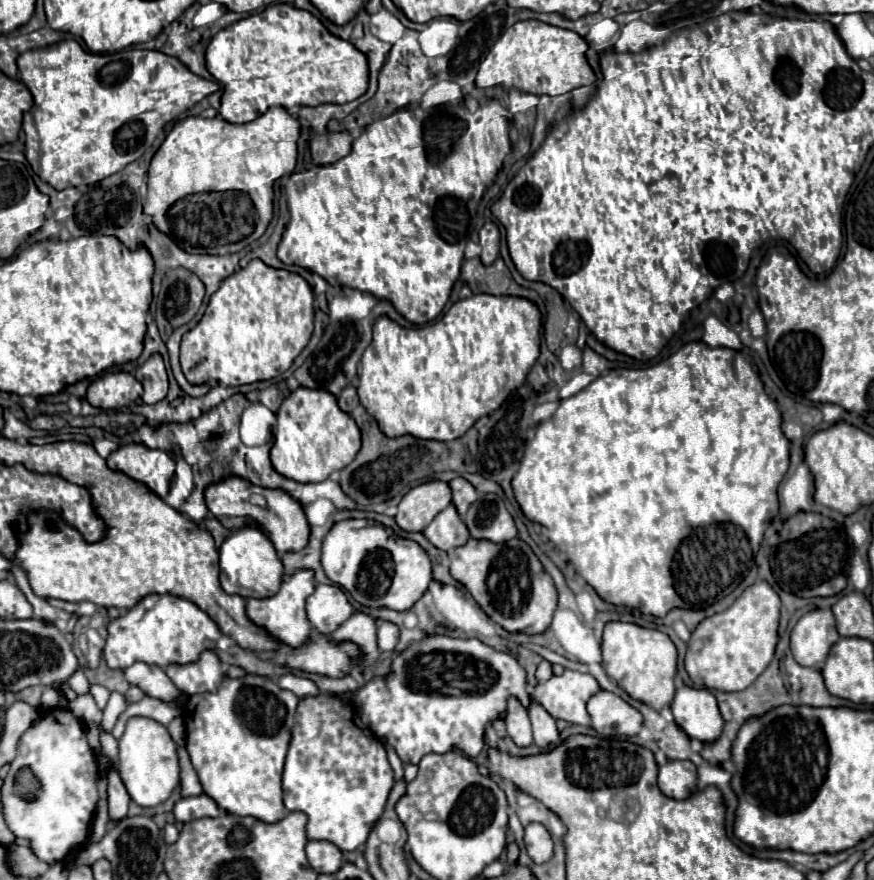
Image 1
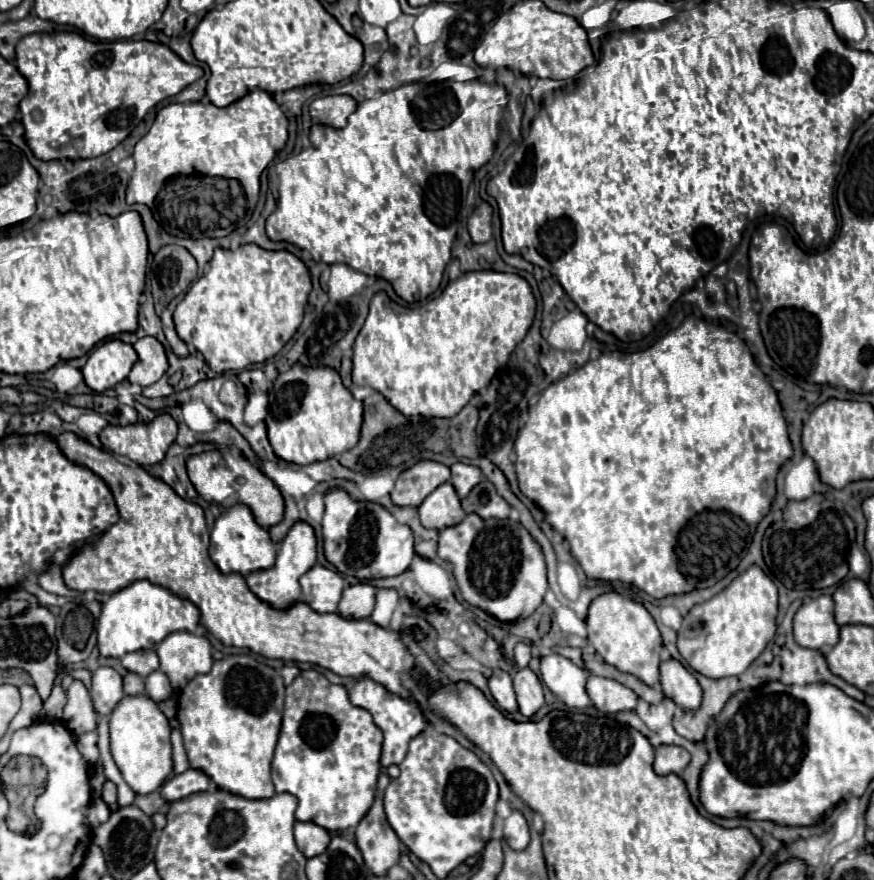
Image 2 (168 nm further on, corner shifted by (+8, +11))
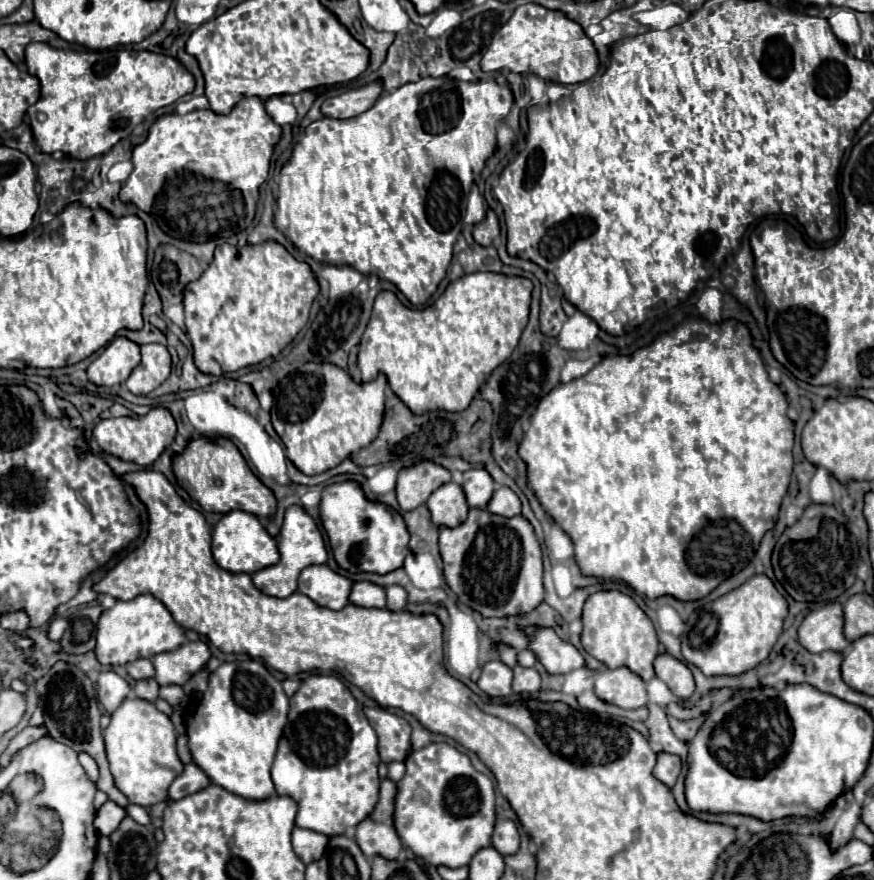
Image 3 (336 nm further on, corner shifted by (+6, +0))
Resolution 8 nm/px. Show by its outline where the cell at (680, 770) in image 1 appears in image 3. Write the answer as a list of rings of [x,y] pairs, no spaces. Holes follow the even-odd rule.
[[[659,753],[657,755],[657,765],[653,769],[653,775],[663,785],[667,785],[671,789],[677,781],[679,771],[681,771],[681,759],[677,759],[677,755],[669,755],[669,753]]]

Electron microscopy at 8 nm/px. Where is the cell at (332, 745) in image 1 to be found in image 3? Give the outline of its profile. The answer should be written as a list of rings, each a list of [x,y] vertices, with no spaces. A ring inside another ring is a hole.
[[[311,675],[301,681],[301,687],[291,697],[289,723],[285,725],[283,737],[279,739],[277,755],[271,767],[271,779],[279,795],[289,795],[297,801],[299,811],[295,825],[323,833],[327,837],[345,833],[347,827],[355,827],[359,821],[369,817],[379,795],[379,753],[377,735],[369,725],[363,707],[355,701],[351,691],[335,675]]]

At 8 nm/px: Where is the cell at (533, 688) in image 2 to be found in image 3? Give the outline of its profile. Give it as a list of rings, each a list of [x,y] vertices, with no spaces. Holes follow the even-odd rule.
[[[515,665],[513,667],[513,691],[515,693],[523,693],[523,691],[539,691],[541,689],[541,677],[533,667],[521,667]]]

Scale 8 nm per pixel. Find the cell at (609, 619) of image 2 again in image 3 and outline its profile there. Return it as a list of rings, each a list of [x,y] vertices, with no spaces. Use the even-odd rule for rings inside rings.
[[[597,591],[589,595],[583,607],[581,621],[583,621],[581,645],[589,655],[593,655],[609,669],[627,665],[643,681],[655,677],[653,659],[657,657],[657,645],[659,645],[657,633],[651,619],[629,595],[621,591]]]

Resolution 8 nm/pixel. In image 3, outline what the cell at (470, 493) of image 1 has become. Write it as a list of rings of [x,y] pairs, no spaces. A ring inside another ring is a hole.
[[[469,469],[463,473],[463,491],[471,507],[487,507],[495,491],[495,481],[485,469]]]

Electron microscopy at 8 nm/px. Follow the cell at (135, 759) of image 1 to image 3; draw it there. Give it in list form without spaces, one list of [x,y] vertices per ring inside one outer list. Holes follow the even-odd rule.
[[[127,697],[117,711],[111,713],[111,723],[103,731],[109,767],[115,787],[125,793],[129,803],[149,807],[169,799],[169,785],[183,771],[183,763],[175,747],[175,727],[171,719],[145,699]]]

